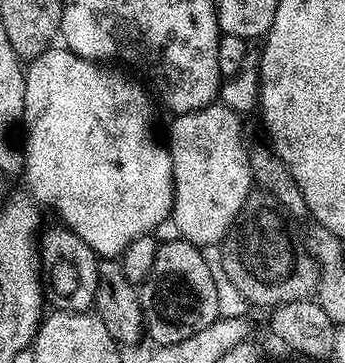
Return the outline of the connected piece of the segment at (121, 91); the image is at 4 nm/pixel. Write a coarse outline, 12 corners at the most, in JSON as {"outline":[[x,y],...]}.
{"outline":[[25,67],[23,179],[99,257],[173,215],[142,82]]}

